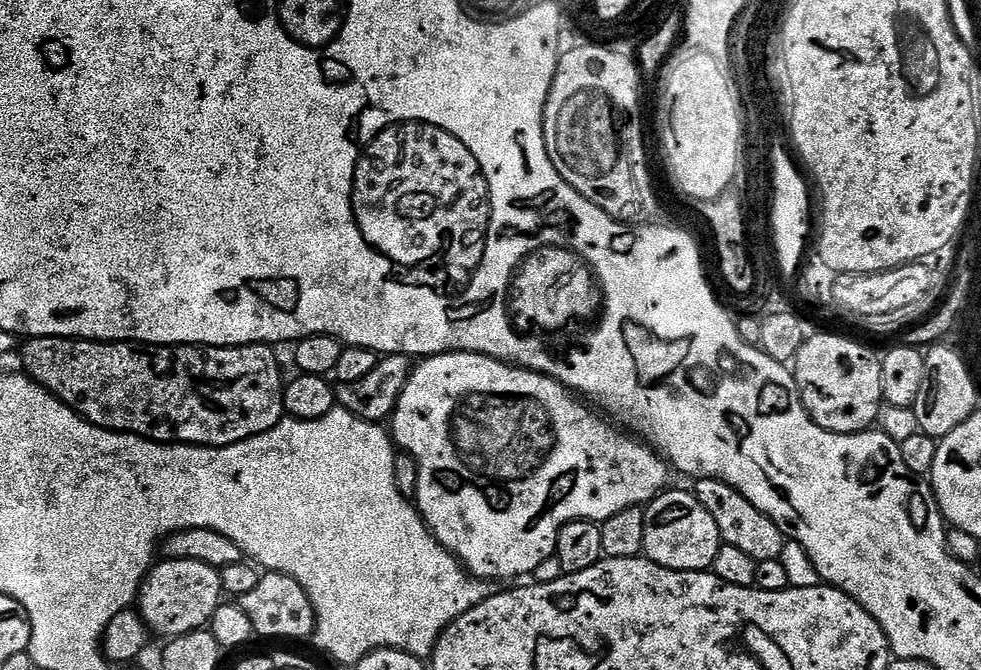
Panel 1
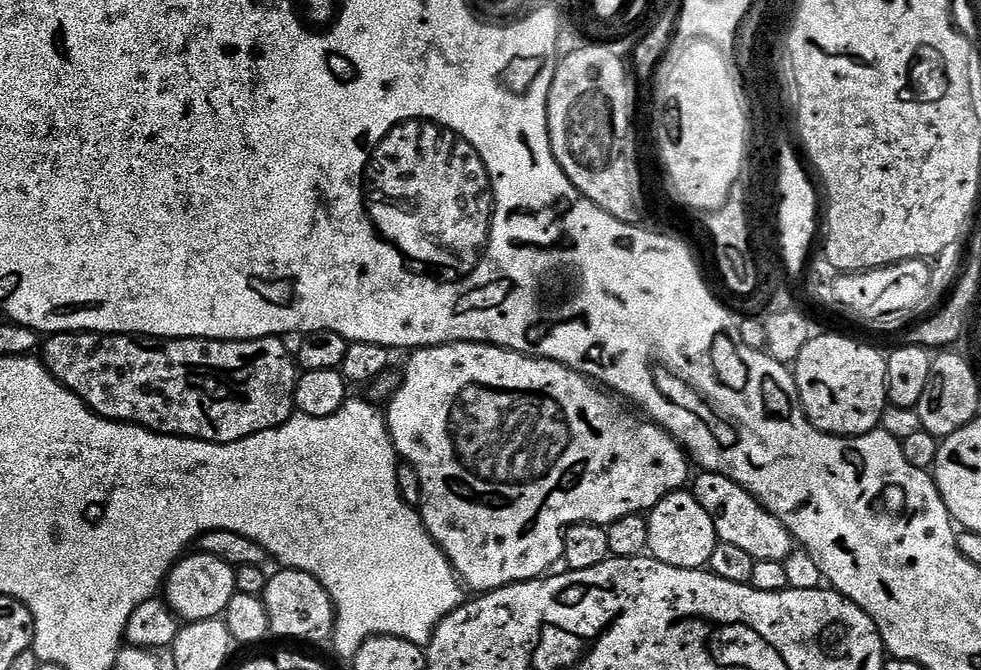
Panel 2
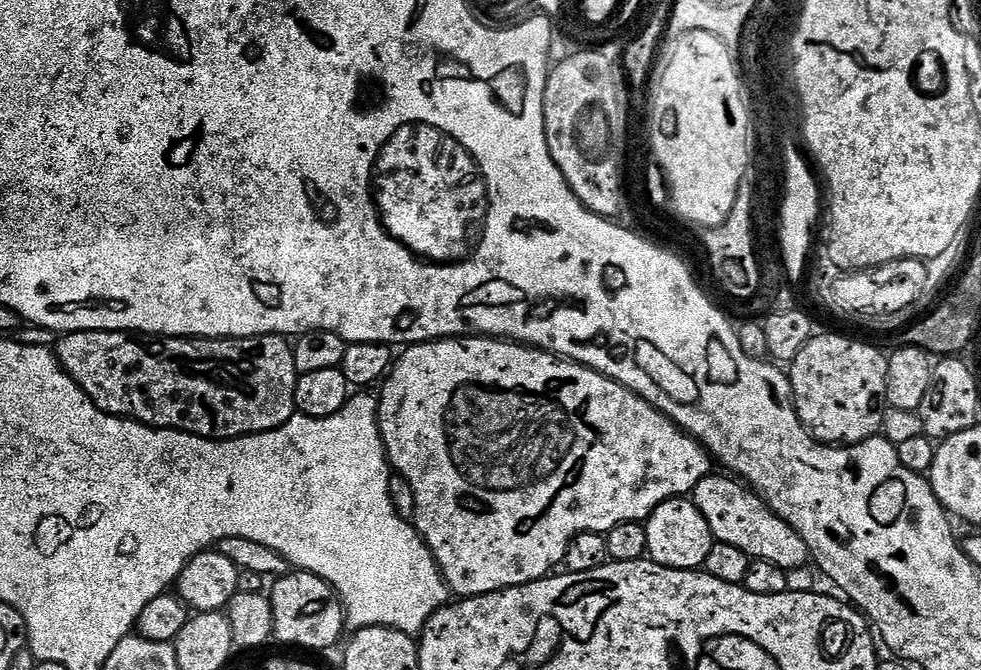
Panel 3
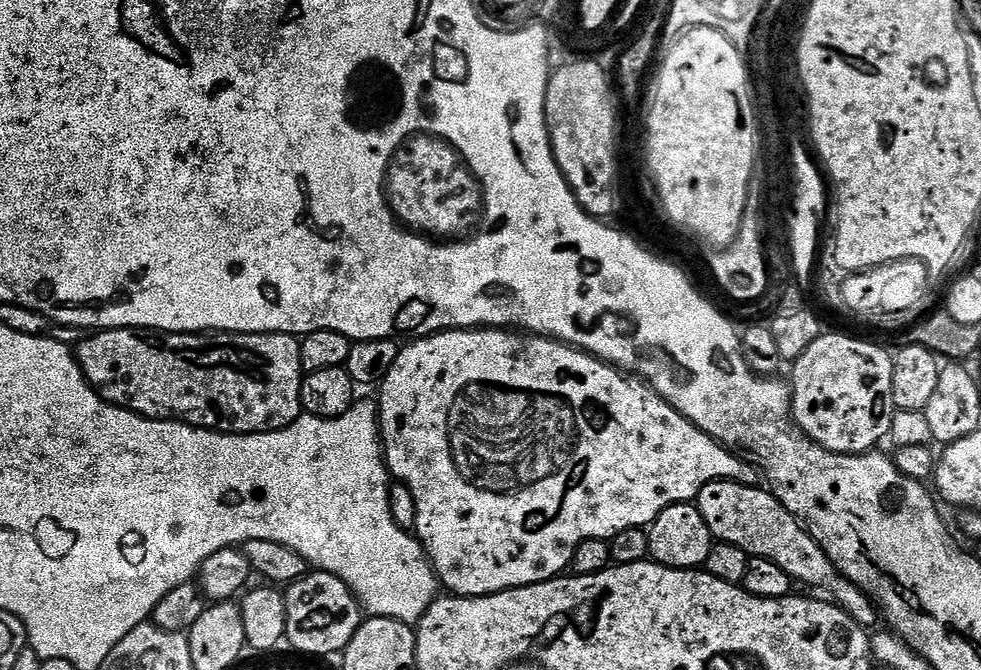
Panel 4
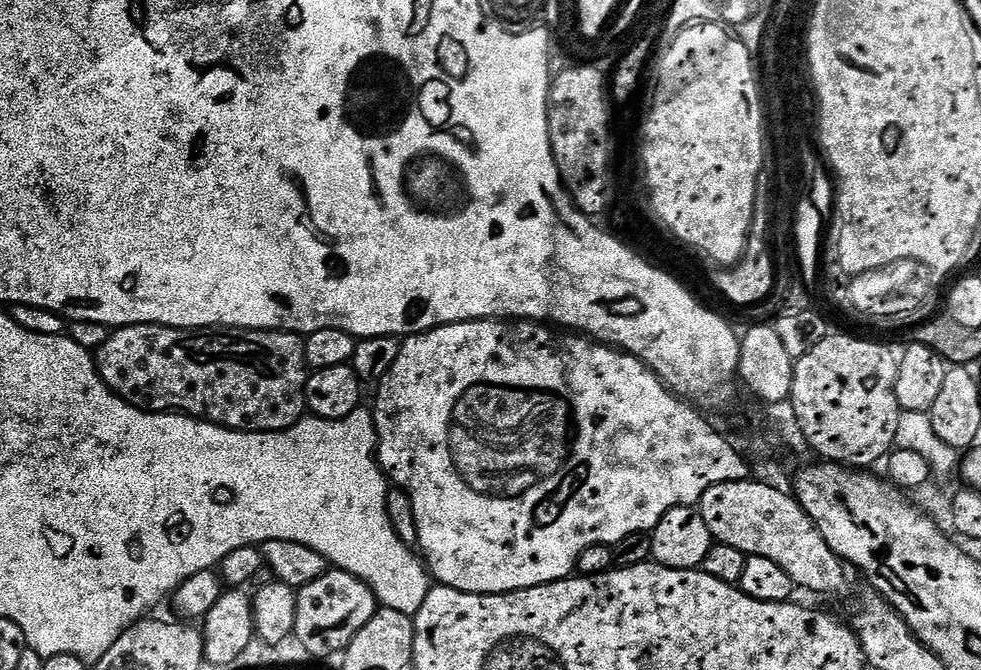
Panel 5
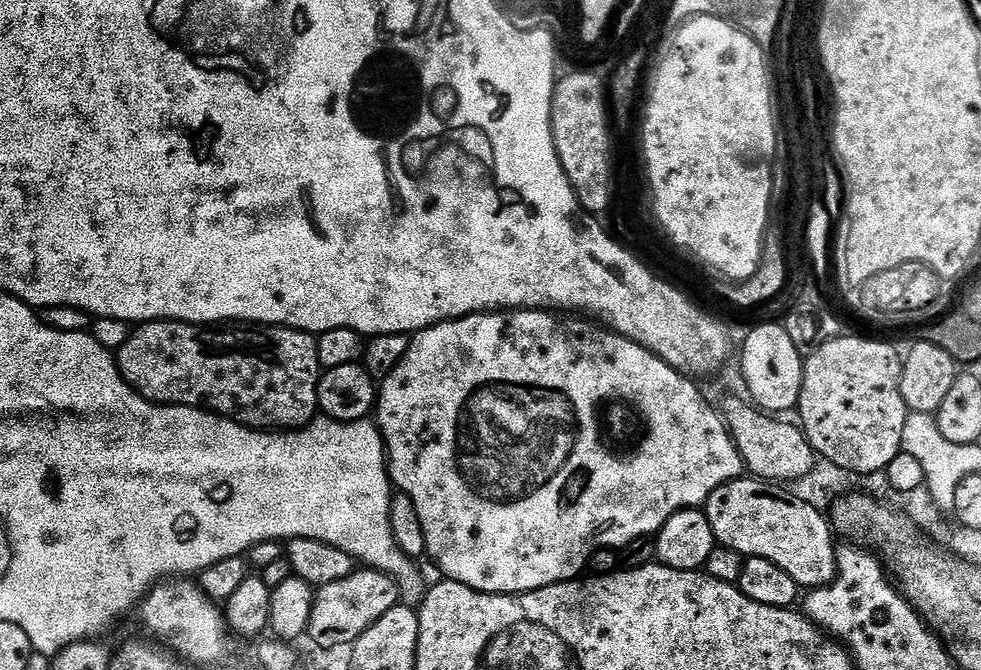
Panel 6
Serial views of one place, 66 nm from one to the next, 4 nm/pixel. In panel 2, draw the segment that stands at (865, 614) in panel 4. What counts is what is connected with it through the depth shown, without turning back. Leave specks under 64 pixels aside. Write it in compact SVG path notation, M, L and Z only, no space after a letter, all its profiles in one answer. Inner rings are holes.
M716 472L699 473L700 477L691 485L690 491L696 501L710 514L710 522L714 522L717 541L721 544L739 546L746 550L752 559L787 561L787 556L794 549L794 541L782 522L776 516L771 516L745 488L738 486L730 478L719 476Z

